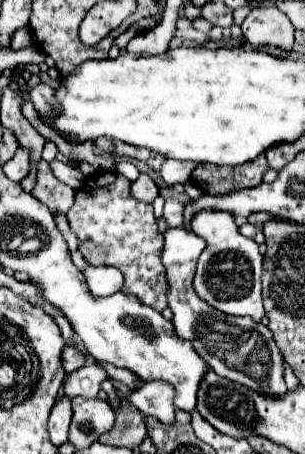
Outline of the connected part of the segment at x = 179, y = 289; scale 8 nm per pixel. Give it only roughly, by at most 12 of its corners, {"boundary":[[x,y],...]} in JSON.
{"boundary":[[166,234],[162,264],[176,334],[212,370],[284,394],[268,326],[228,316],[192,286],[204,240]]}

